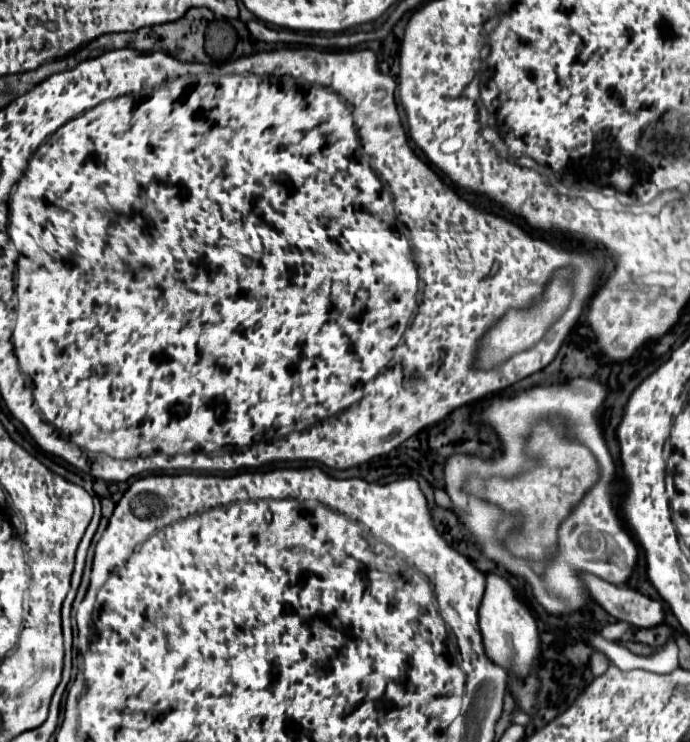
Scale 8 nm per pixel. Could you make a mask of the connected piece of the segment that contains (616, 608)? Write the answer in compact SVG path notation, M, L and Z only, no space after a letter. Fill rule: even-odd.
M583 573L581 581L593 599L617 621L629 621L635 627L655 627L663 623L663 607L659 601L629 587L611 585L591 573Z

